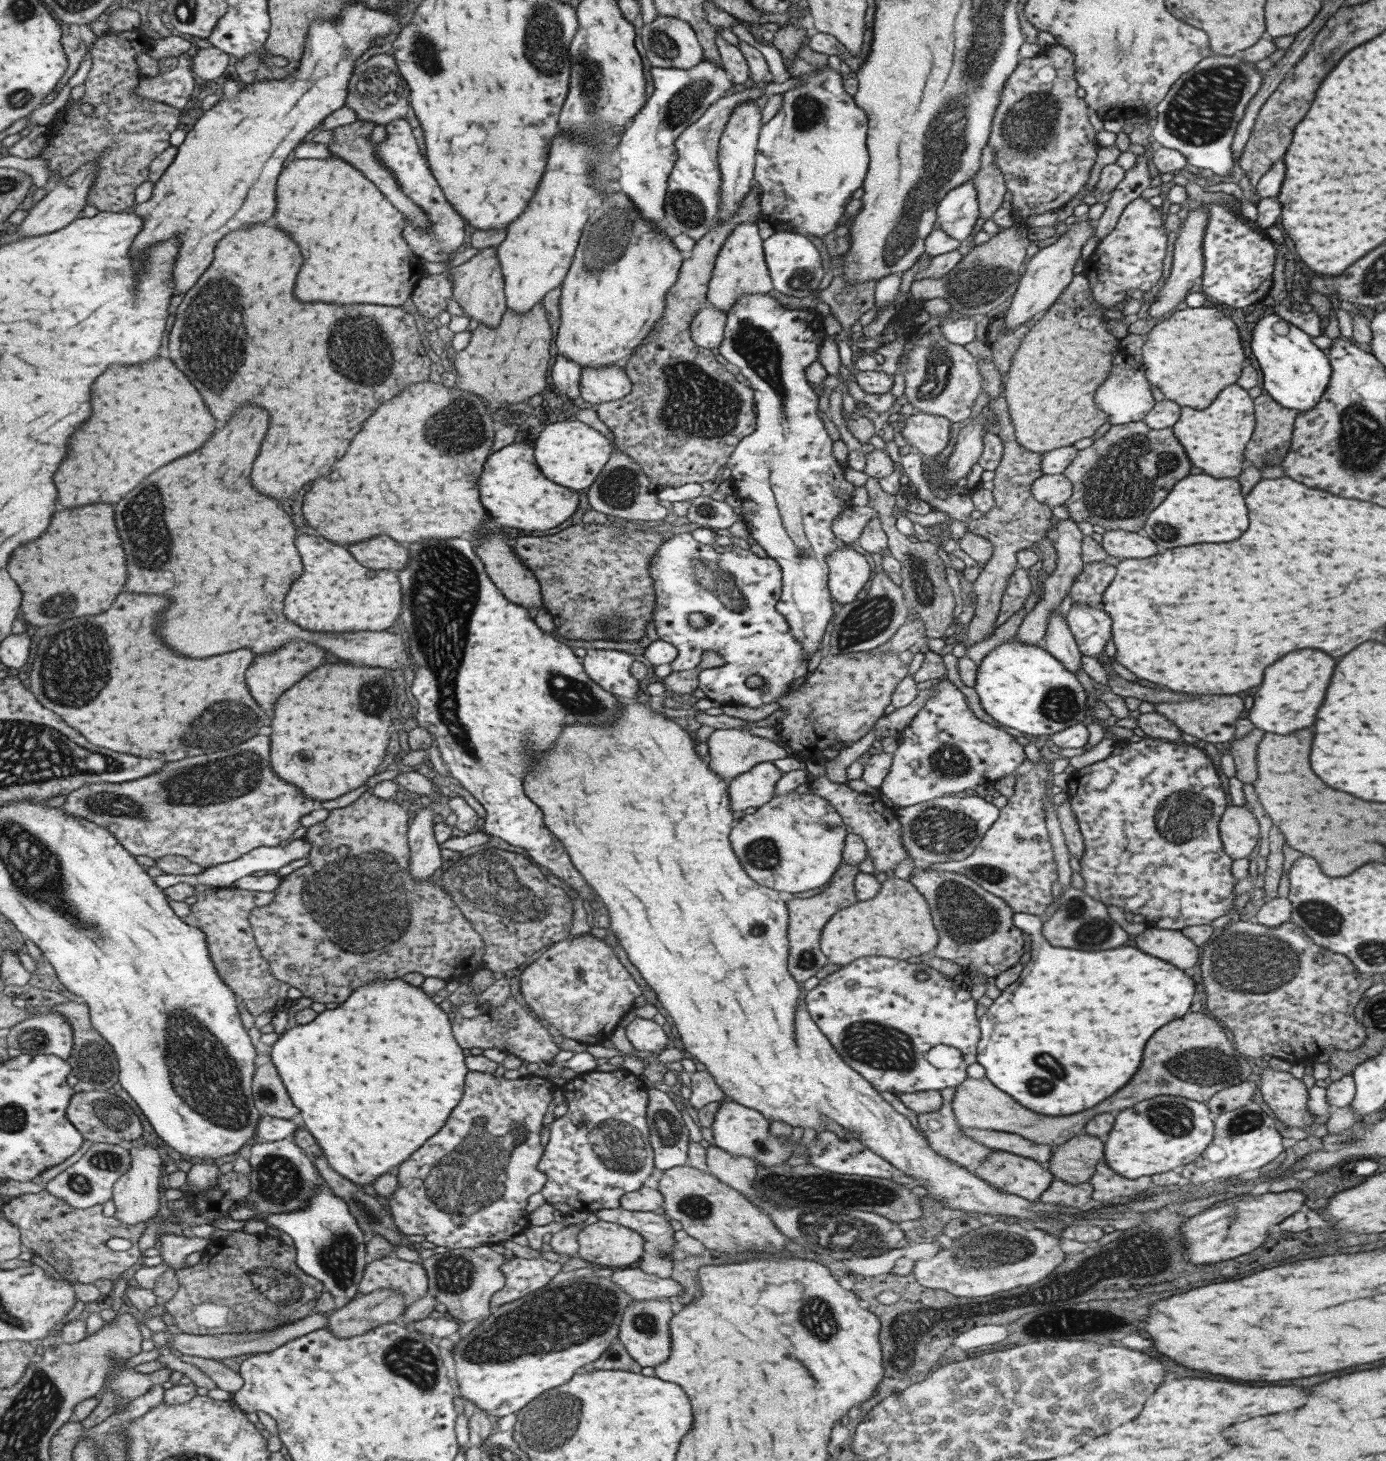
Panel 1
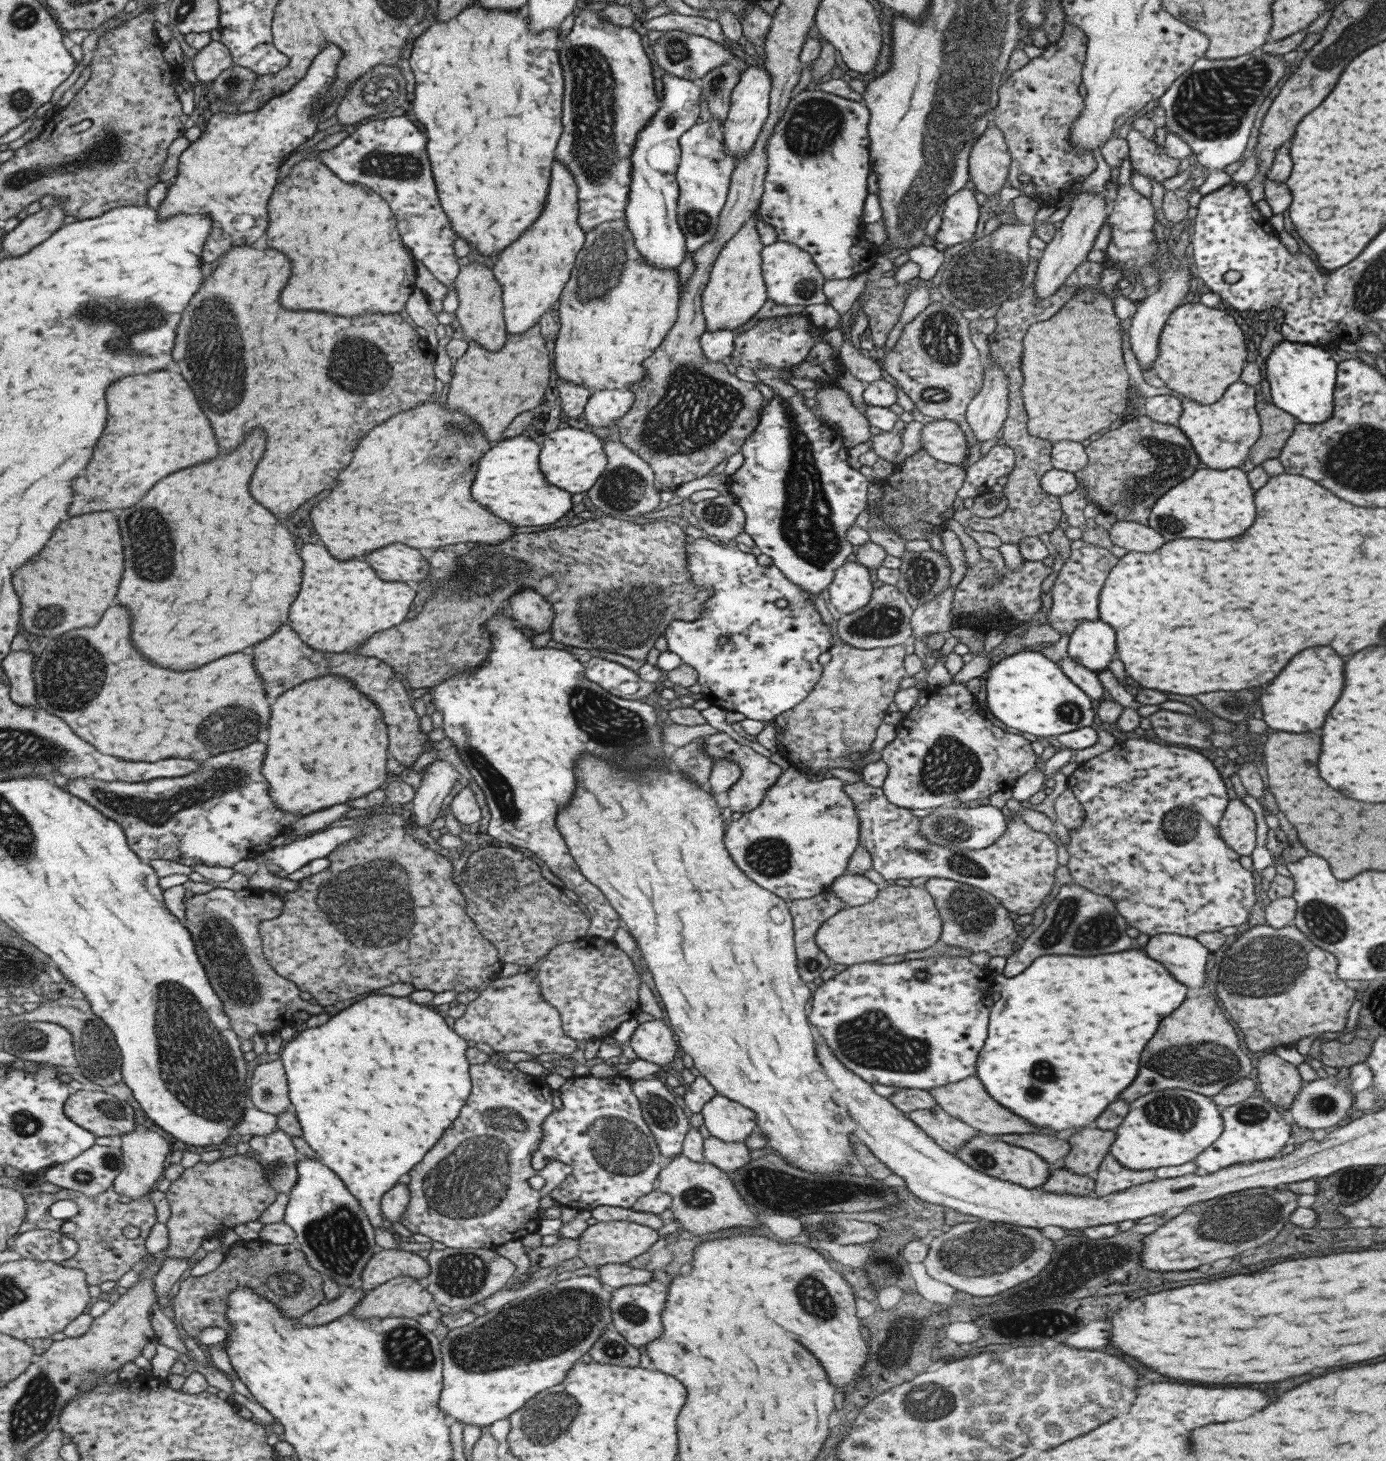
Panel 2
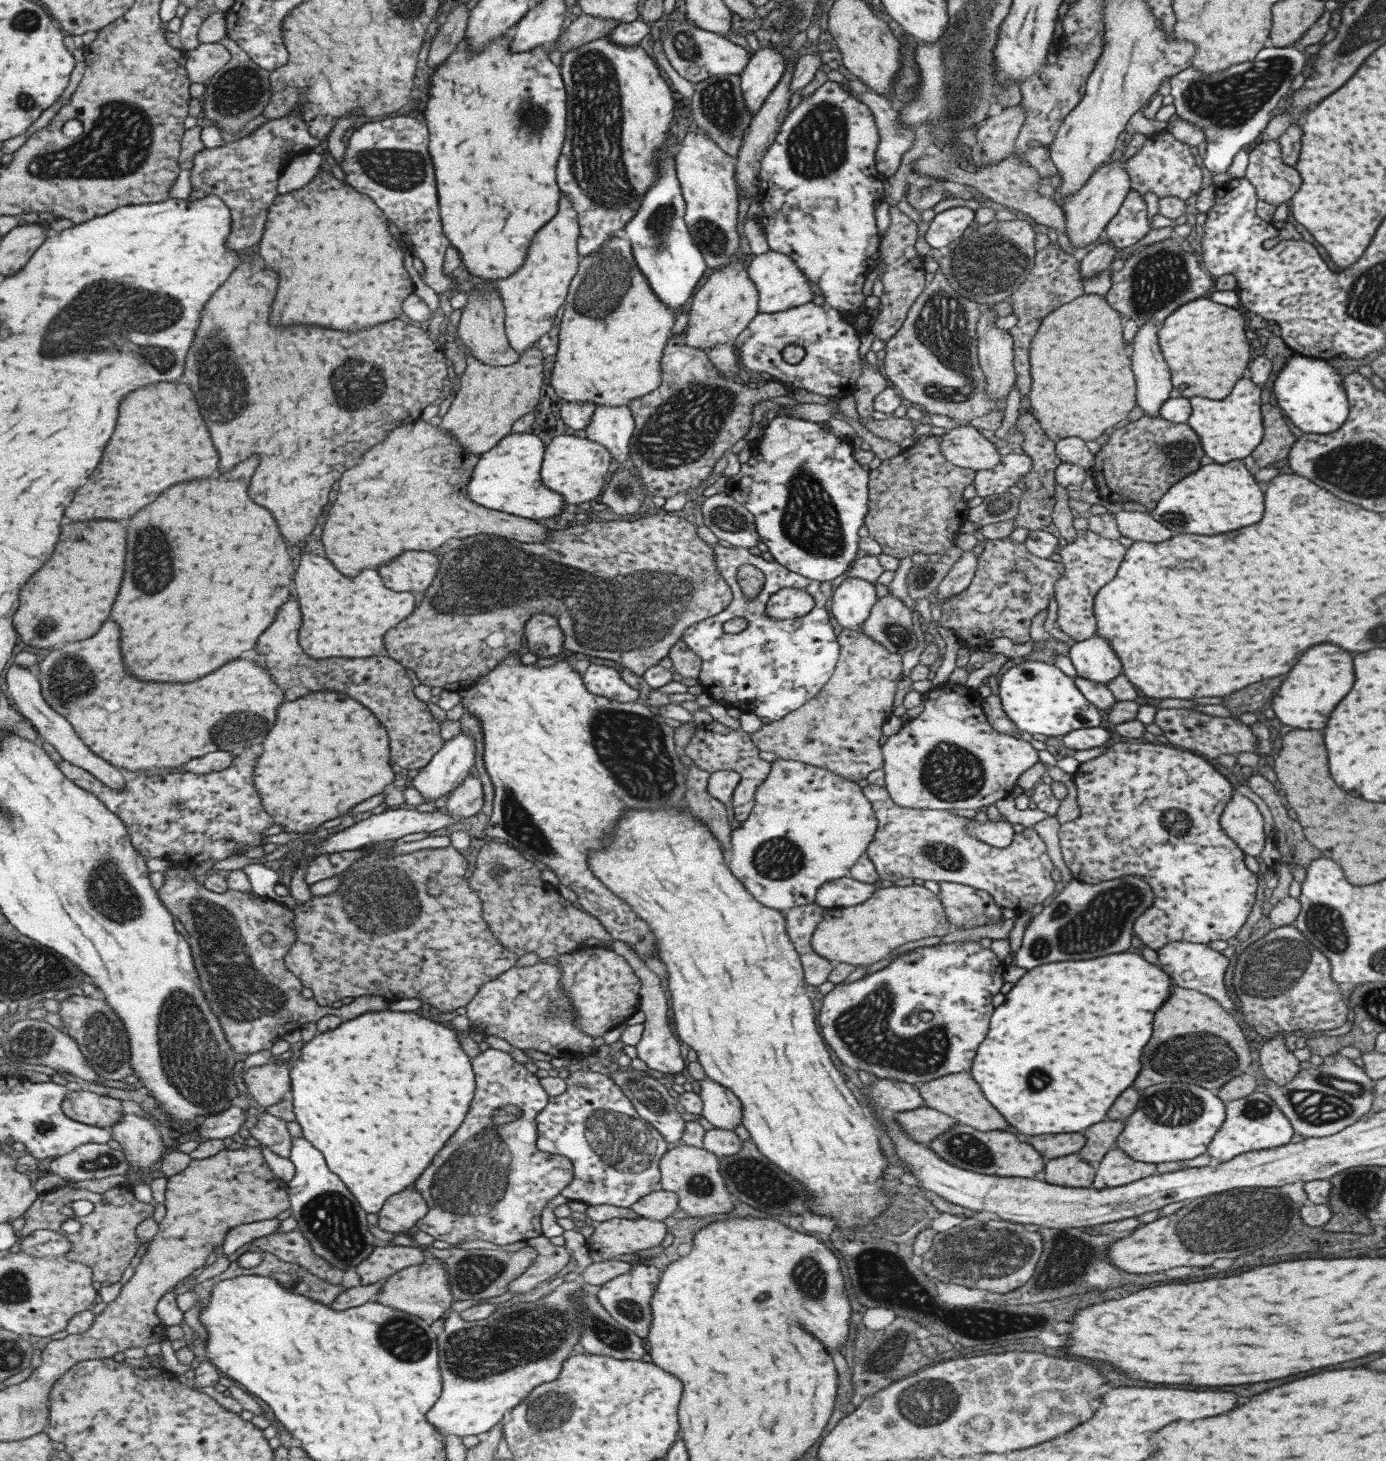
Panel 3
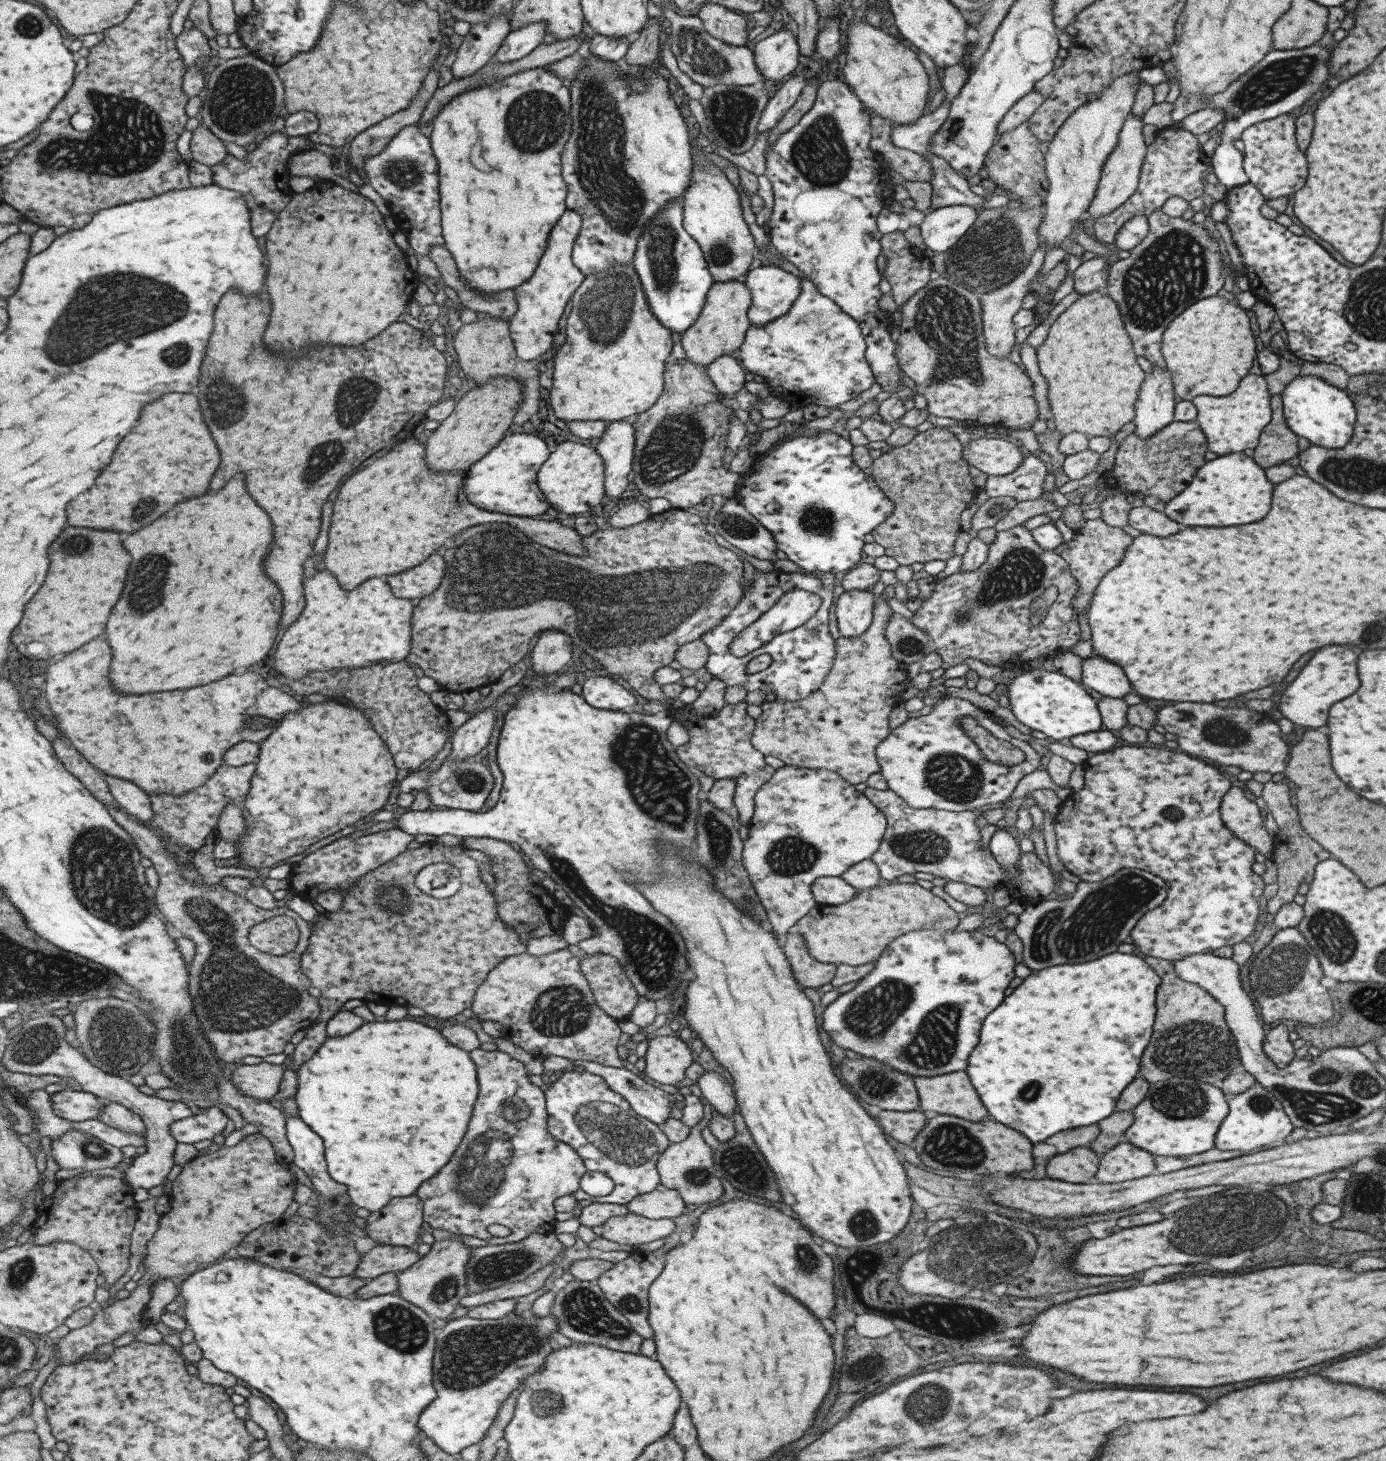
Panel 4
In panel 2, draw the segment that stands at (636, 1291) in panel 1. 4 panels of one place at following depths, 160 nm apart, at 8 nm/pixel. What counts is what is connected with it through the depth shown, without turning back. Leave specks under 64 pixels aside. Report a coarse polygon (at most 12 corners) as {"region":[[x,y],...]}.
{"region":[[626,1264],[597,1267],[595,1276],[609,1290],[645,1285],[651,1271]]}

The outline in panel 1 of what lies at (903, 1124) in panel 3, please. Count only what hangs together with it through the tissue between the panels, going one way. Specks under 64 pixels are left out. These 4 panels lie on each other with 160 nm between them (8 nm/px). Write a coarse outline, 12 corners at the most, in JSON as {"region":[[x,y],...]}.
{"region":[[951,1094],[916,1114],[917,1128],[939,1156],[973,1171],[990,1153],[960,1132]]}

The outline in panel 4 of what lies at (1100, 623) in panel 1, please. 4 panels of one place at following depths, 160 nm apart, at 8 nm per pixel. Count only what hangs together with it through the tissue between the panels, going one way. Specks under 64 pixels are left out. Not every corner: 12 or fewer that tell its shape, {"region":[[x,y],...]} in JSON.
{"region":[[1092,654],[1081,661],[1081,683],[1123,698],[1129,682],[1117,664]]}

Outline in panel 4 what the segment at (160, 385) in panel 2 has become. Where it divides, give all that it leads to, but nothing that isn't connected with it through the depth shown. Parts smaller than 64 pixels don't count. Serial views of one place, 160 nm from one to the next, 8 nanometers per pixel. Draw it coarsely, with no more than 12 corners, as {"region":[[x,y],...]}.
{"region":[[197,396],[143,408],[71,526],[141,530],[203,496],[221,452]]}

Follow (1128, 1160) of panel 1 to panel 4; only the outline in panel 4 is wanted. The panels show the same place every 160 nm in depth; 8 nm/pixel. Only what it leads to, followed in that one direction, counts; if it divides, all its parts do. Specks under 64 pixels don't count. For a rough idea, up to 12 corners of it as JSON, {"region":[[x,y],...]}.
{"region":[[1150,1083],[1126,1141],[1153,1156],[1209,1150],[1228,1113],[1219,1085]]}

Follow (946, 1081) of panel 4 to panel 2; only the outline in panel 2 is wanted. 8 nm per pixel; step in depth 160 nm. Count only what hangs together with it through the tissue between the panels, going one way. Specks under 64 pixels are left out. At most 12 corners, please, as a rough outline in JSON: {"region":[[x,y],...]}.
{"region":[[971,1075],[928,1090],[983,1135],[1047,1133],[999,1106]]}

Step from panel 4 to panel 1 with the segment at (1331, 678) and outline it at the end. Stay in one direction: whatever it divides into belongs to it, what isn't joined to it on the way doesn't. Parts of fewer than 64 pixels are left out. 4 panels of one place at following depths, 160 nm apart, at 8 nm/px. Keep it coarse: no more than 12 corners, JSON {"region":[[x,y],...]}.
{"region":[[1295,650],[1265,668],[1247,718],[1289,734],[1313,724],[1335,660]]}

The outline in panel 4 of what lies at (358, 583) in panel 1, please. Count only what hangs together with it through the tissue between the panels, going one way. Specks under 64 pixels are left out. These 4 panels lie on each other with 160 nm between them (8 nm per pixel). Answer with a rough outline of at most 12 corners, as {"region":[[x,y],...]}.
{"region":[[379,578],[305,580],[272,669],[290,679],[404,660],[409,599]]}

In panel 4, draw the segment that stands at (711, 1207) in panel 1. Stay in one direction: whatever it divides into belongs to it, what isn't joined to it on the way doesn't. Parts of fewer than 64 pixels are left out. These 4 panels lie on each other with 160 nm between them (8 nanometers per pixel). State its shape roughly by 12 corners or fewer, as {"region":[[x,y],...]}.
{"region":[[713,1108],[656,1162],[660,1184],[690,1208],[723,1194],[713,1150],[701,1139]]}

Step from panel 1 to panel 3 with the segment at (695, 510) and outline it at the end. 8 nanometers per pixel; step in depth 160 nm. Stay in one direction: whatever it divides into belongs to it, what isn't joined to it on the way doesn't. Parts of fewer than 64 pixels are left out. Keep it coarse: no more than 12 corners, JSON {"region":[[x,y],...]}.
{"region":[[724,492],[700,506],[703,526],[731,547],[759,542],[752,514]]}

